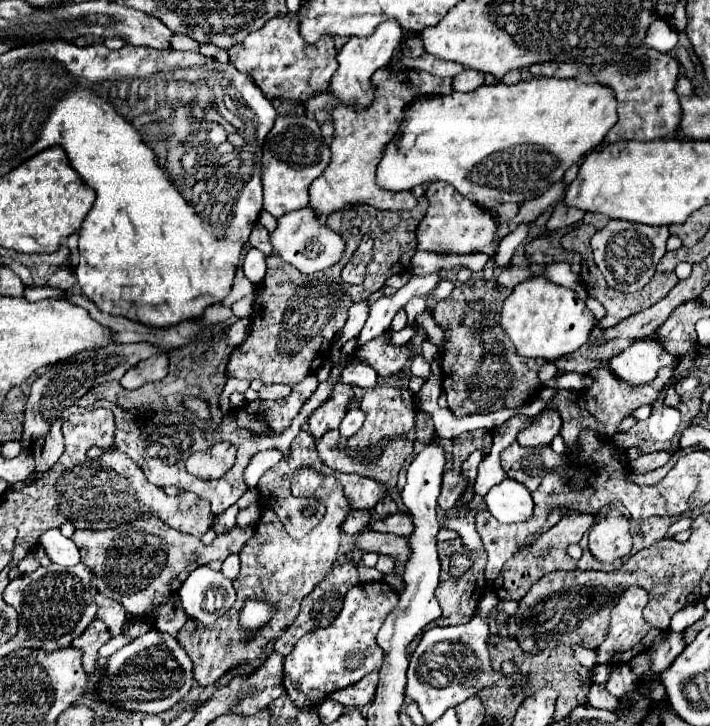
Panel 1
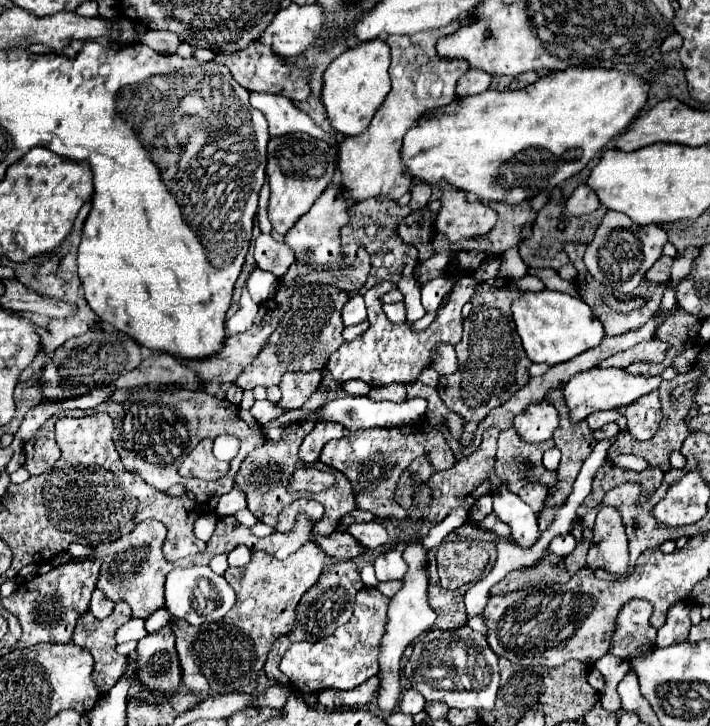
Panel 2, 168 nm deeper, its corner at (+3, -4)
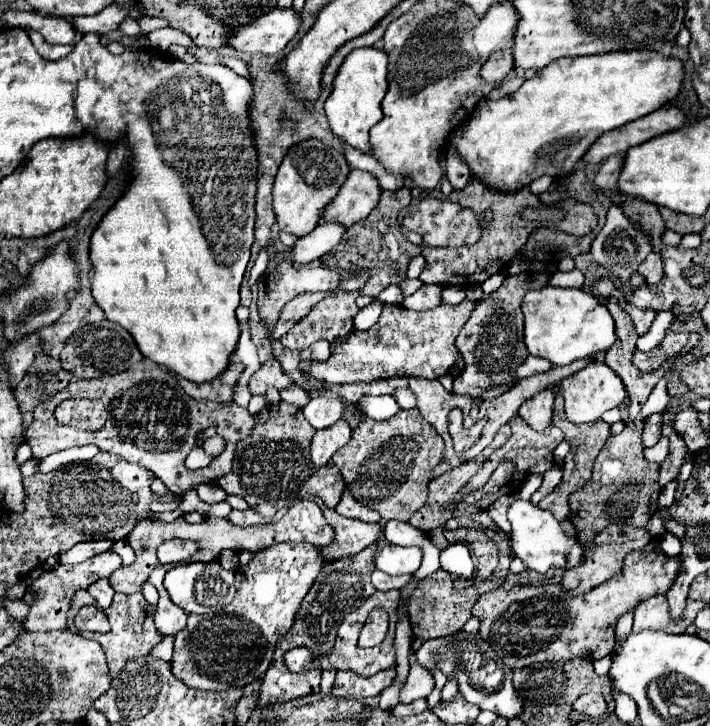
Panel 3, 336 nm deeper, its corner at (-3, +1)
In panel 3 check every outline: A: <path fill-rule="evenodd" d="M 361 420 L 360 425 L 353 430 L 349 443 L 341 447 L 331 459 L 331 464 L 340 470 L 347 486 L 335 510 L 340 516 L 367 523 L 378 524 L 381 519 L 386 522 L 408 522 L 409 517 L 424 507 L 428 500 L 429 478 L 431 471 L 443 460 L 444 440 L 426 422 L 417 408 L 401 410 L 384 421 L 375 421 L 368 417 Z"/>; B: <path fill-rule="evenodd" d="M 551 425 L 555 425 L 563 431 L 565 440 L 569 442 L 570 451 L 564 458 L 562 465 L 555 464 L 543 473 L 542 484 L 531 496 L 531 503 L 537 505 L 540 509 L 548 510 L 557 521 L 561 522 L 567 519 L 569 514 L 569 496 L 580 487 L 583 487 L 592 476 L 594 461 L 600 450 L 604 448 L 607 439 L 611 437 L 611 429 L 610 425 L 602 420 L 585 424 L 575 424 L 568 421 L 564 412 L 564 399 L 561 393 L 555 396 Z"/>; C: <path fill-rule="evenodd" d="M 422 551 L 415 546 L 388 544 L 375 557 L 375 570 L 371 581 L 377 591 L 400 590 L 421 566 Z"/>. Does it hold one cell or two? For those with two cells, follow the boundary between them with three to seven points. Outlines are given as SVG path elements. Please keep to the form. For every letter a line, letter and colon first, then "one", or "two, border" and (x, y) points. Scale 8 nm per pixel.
A: two, border (347, 490), (361, 504), (374, 509), (381, 518)
B: two, border (562, 465), (562, 475), (558, 483), (536, 504)
C: two, border (375, 570), (382, 570), (390, 575), (406, 575), (409, 577)

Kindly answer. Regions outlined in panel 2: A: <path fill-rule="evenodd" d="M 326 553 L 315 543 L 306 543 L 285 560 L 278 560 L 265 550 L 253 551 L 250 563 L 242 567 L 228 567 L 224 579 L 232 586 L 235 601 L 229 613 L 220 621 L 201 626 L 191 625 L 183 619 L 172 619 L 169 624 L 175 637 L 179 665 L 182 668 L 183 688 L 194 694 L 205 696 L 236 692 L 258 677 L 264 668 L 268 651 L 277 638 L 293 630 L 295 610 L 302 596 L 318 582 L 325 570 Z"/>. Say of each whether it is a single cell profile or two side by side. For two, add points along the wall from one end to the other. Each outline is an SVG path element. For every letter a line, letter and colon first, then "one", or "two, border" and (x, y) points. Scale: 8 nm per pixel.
A: one

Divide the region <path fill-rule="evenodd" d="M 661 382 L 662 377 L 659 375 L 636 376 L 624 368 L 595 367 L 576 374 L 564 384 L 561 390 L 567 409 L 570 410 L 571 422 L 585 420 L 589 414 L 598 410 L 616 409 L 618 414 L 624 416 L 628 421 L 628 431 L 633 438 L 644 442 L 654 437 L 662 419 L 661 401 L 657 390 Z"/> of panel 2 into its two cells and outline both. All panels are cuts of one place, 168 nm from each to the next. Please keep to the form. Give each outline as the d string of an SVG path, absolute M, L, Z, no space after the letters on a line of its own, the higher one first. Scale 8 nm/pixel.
M595 367L576 374L564 384L561 390L566 400L567 409L570 410L571 422L579 422L598 410L612 410L630 404L641 396L657 390L661 382L662 377L659 375L636 376L624 368Z
M653 390L630 404L616 408L618 414L628 421L629 433L639 442L650 440L658 431L662 419L660 402L659 391Z

